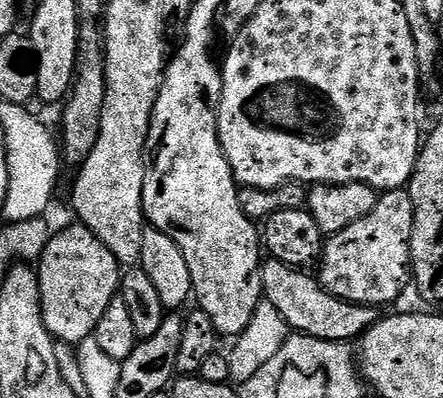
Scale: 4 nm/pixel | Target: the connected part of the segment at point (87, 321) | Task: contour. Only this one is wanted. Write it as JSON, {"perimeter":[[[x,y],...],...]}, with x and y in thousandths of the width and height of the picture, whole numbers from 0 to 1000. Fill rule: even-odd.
{"perimeter":[[[183,560],[165,563],[167,565],[140,578],[135,585],[124,583],[115,593],[106,621],[102,621],[95,643],[86,653],[84,681],[88,686],[90,734],[95,736],[97,756],[97,812],[104,817],[106,832],[133,859],[176,867],[185,854],[205,849],[214,839],[223,799],[228,799],[230,789],[239,781],[239,769],[246,766],[248,756],[262,746],[264,731],[269,729],[269,709],[275,698],[275,681],[271,663],[253,633],[239,621],[239,616],[235,616],[235,611],[230,611],[230,606],[219,601],[212,585],[203,583],[199,570]]]}

